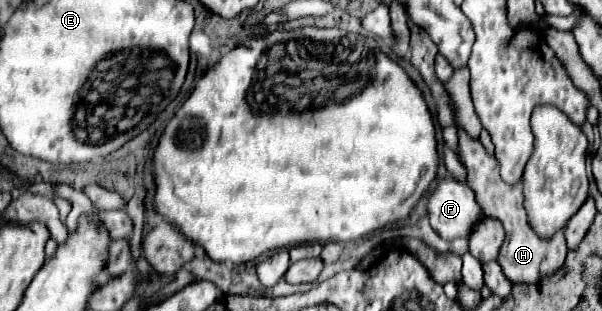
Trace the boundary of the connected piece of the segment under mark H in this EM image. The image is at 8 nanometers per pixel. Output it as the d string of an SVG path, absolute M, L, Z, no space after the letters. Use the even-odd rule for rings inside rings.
M459 130L459 150L463 156L463 162L469 170L469 186L473 188L477 202L483 206L483 213L497 220L501 220L507 238L505 244L501 248L501 256L499 256L499 264L505 272L505 276L511 282L525 282L525 284L535 284L539 280L543 280L545 276L551 276L553 272L557 272L567 256L567 246L565 246L565 238L563 232L557 232L557 236L553 236L551 240L541 240L529 226L525 208L523 208L523 196L521 196L521 186L509 186L499 178L499 164L495 160L495 156L489 156L485 152L485 148L481 146L481 142L471 140L463 130Z

